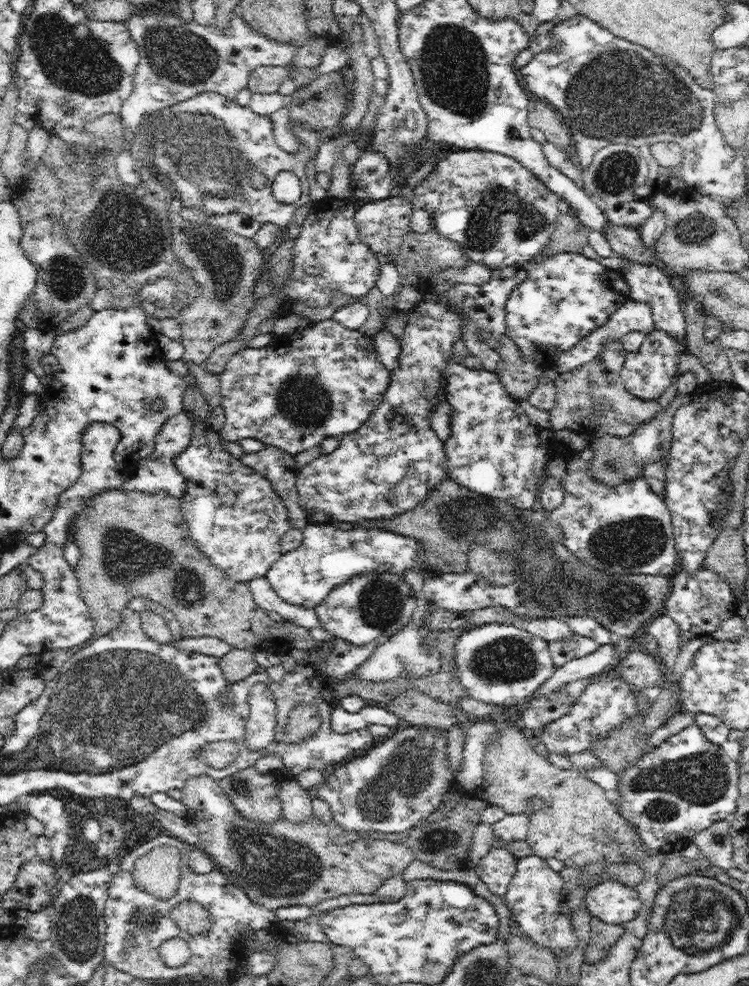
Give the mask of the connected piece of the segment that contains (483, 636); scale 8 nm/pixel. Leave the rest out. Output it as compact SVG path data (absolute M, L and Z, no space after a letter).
M489 623L464 632L456 640L454 671L468 697L499 707L527 701L527 699L557 669L549 652L548 642L517 625Z

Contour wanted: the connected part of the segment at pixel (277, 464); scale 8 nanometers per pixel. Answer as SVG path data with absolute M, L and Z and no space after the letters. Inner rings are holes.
M270 444L258 452L246 453L240 461L268 478L288 509L291 525L303 530L309 520L299 503L296 474L300 467L294 455Z

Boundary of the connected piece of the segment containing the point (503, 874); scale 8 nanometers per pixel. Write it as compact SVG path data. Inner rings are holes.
M502 839L496 841L489 853L474 868L488 889L502 898L507 894L518 864L518 857L510 853L506 844Z

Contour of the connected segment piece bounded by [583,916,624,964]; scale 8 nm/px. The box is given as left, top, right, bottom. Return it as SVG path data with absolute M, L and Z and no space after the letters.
M592 917L590 922L590 940L585 949L583 963L597 963L608 956L610 949L618 942L622 936L623 925L615 925L604 922L598 917Z

